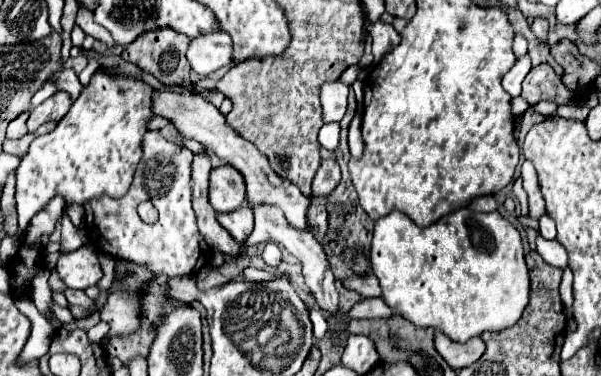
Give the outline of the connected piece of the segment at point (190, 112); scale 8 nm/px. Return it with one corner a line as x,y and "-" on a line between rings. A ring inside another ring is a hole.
155,89
153,97
151,97
151,111
153,111
153,115
167,119
183,137
195,139
195,141
203,143
207,149
211,147
211,151
215,151
219,159
233,165
243,175
243,179
247,183
247,201
249,203
273,203
275,207
279,207
285,213
291,227
303,229
303,231
307,229
305,213
307,213
309,197
305,197
299,191
299,187
295,187
293,183
277,177
275,171
271,169
267,157
261,155
259,149
253,147
253,143
247,143
241,135
237,135
227,125
225,117
217,111
217,107
213,107
209,101
205,101
199,95
177,93
173,89

